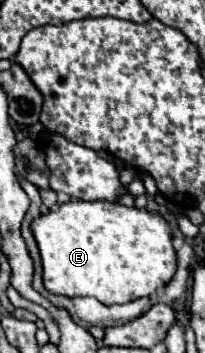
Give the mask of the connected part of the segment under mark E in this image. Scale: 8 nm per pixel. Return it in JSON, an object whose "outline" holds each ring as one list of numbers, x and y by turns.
{"outline":[[71,200,31,222,41,260,43,282,53,294,93,296,99,302,127,304,165,286,177,268,171,226,159,212,127,208,107,200]]}

